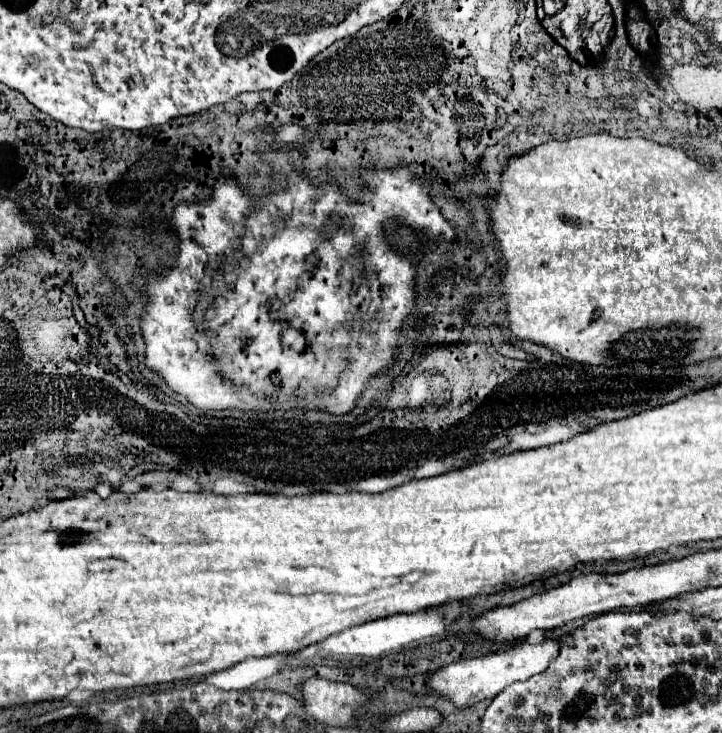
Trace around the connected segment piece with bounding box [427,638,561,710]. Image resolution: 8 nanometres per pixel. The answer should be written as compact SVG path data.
M545 638L539 644L529 644L527 640L515 644L513 648L505 650L505 652L497 652L497 654L489 654L489 656L479 656L479 658L461 658L451 662L449 666L433 672L427 678L427 686L437 692L443 698L449 698L449 702L455 708L469 708L485 698L495 698L505 686L519 682L519 680L527 680L535 674L541 674L549 662L553 658L557 658L559 654L559 646L561 640L549 640Z

